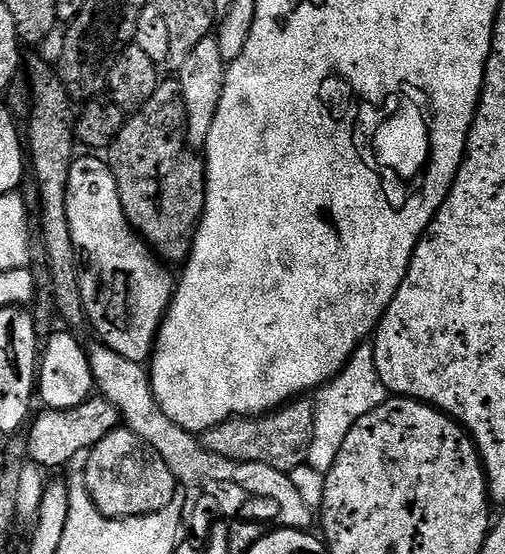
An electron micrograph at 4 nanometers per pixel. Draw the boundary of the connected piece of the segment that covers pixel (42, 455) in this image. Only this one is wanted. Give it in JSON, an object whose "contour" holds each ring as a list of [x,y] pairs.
{"contour":[[[99,395],[89,396],[73,409],[44,407],[41,410],[40,414],[37,412],[31,418],[26,429],[29,457],[27,460],[44,471],[60,469],[63,465],[70,464],[79,453],[80,456],[87,454],[89,449],[102,443],[102,439],[106,439],[106,435],[110,435],[121,424],[120,413],[105,397]]]}

